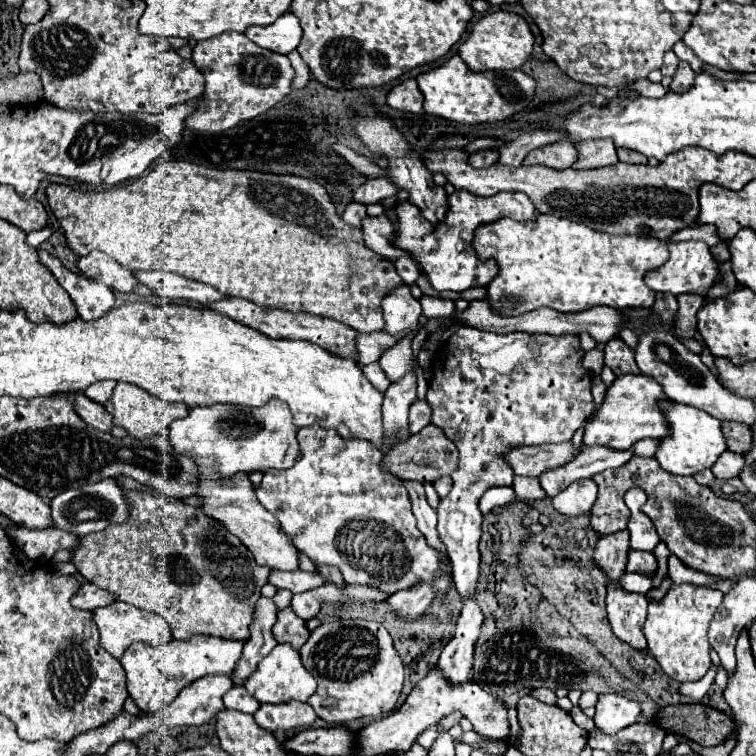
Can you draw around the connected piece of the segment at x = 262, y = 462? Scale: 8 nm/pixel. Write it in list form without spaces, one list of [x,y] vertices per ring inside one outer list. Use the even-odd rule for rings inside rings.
[[[272,399],[262,407],[208,405],[194,407],[186,417],[174,419],[170,425],[170,443],[176,453],[188,455],[196,465],[208,465],[220,475],[230,477],[238,471],[252,473],[292,467],[300,453],[296,431],[292,413],[280,399]]]

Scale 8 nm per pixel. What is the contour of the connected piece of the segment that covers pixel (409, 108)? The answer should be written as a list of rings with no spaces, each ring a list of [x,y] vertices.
[[[406,79],[388,93],[388,105],[406,113],[424,113],[422,101],[424,95],[420,93],[416,79]]]

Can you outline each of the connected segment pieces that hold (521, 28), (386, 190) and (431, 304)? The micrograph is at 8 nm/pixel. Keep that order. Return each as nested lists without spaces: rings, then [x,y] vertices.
[[[494,11],[474,23],[468,39],[460,45],[460,57],[470,69],[520,69],[532,53],[534,35],[524,17],[510,11]]]
[[[382,177],[382,179],[368,179],[356,193],[354,193],[354,201],[370,205],[370,203],[380,203],[386,197],[392,197],[398,193],[398,187],[392,185],[390,179]]]
[[[424,295],[424,297],[420,299],[420,303],[422,303],[422,313],[424,313],[428,319],[436,319],[438,323],[446,321],[446,319],[452,317],[452,313],[454,313],[454,303],[452,303],[450,299]]]

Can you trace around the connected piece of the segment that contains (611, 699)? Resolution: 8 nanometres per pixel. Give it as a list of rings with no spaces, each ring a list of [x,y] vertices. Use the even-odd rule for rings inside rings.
[[[600,695],[594,723],[604,733],[616,733],[640,719],[640,705],[622,695]]]

